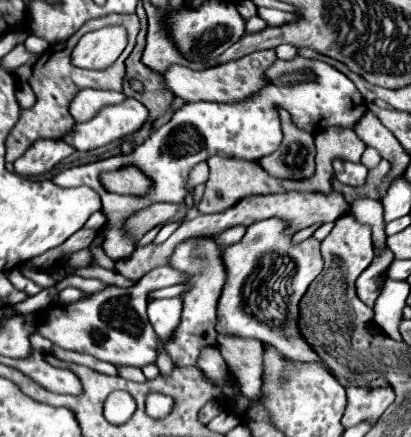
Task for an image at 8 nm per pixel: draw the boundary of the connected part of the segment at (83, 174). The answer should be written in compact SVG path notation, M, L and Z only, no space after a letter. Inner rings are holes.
M296 55L290 61L280 61L276 59L272 67L266 69L268 83L254 93L252 97L244 99L244 101L236 101L236 103L214 103L214 101L192 101L192 103L184 103L168 123L164 123L160 129L152 131L152 135L138 145L130 155L118 155L118 157L110 157L104 161L96 161L96 163L88 163L88 165L78 165L78 167L70 167L60 171L58 175L54 175L54 183L60 187L92 187L100 199L102 199L102 213L106 215L106 229L104 229L104 251L110 259L118 261L118 259L126 259L136 245L124 235L122 225L124 221L136 213L142 207L148 207L152 203L160 203L160 201L172 201L172 203L180 203L184 199L168 199L168 195L184 195L182 185L184 179L188 177L190 169L200 163L200 161L208 161L212 155L218 157L238 157L244 161L258 161L260 157L274 153L280 145L280 119L276 113L276 107L282 107L290 113L292 123L296 123L296 127L308 131L308 133L316 133L320 129L326 127L344 127L344 129L354 129L354 125L362 119L362 115L368 111L360 91L356 89L356 85L338 69L334 69L332 65L318 61L318 59L306 59ZM304 69L312 69L316 73L316 81L310 83L298 83L294 87L276 87L272 81L278 75L284 75L288 71L304 71ZM126 165L136 165L138 169L142 169L152 181L154 181L154 189L144 195L144 197L132 197L132 195L114 195L110 191L104 189L100 175L104 171L114 171Z

